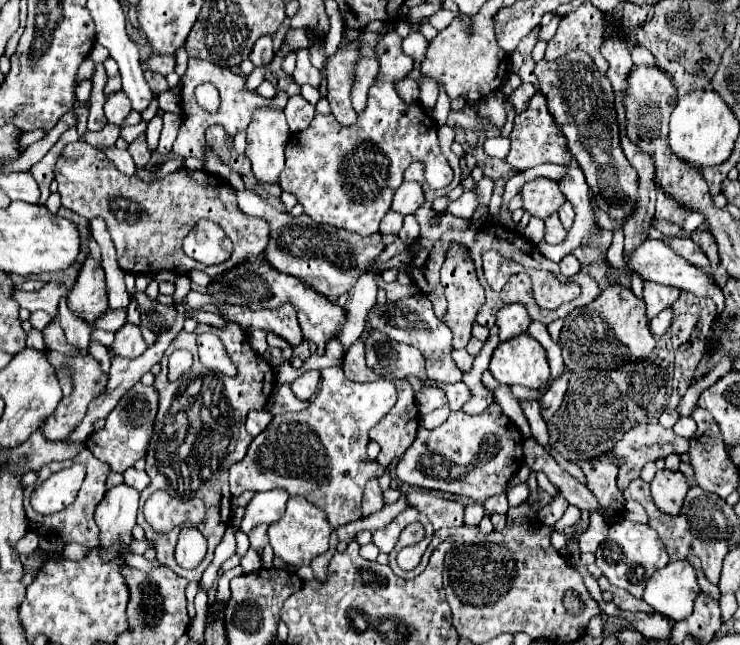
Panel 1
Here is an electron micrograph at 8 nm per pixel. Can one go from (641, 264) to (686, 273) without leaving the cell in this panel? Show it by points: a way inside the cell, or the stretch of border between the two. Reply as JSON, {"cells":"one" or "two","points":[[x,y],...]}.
{"cells":"one","points":[[677,267]]}

